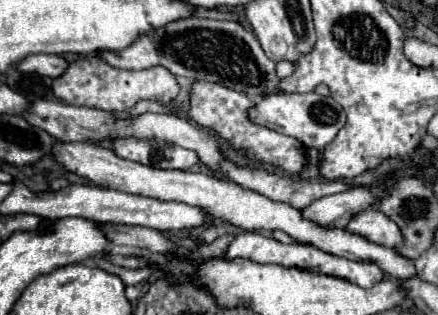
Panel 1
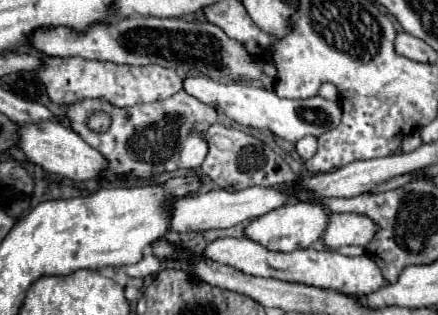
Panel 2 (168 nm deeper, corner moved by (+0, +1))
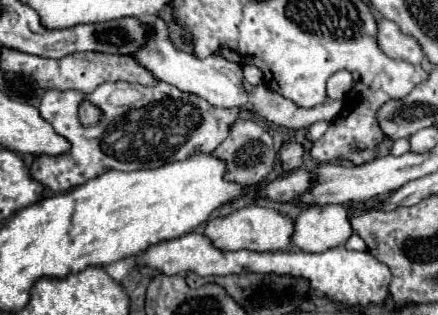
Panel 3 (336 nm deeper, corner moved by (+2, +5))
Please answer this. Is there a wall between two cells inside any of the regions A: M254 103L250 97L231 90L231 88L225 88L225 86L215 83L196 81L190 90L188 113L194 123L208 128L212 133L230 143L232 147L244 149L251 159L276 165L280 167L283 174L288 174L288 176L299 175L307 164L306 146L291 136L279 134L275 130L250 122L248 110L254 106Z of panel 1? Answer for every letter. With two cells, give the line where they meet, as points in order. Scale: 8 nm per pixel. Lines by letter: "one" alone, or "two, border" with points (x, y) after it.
A: one

